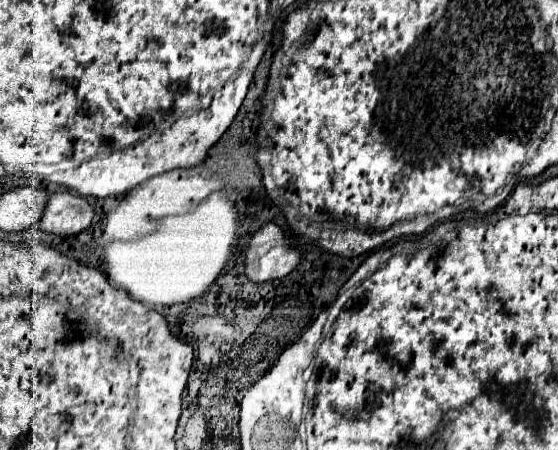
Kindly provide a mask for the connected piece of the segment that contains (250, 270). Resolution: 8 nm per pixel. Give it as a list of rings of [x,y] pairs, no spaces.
[[[273,222],[261,226],[249,240],[245,250],[245,276],[251,282],[271,282],[277,278],[285,278],[295,264],[299,264],[297,248],[291,248],[291,238]]]

